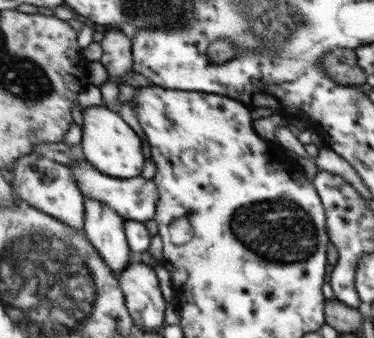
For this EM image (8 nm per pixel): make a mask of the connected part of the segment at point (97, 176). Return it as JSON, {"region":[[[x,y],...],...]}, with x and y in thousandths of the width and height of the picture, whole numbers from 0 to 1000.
{"region":[[[211,441],[198,444],[198,459],[209,459],[187,494],[198,536],[222,574],[222,586],[249,586],[262,598],[275,598],[305,618],[334,651],[388,657],[406,651],[422,598],[422,553],[406,533],[390,533],[380,521],[348,530],[321,530],[289,524],[273,509],[262,509],[251,488],[243,488]]]}

